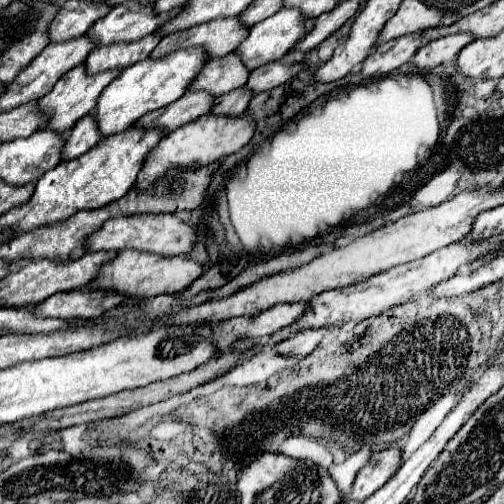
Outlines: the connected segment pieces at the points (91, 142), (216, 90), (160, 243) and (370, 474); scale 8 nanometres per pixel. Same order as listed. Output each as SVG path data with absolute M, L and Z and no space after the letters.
M85 115L67 133L65 145L63 145L63 151L61 151L61 161L71 161L71 159L81 157L91 147L95 147L95 143L99 143L99 139L101 139L101 135L97 131L95 121L89 115Z
M229 53L221 59L211 59L189 83L187 91L207 91L213 97L229 93L231 89L243 87L249 77L249 71L243 67L241 59L235 53Z
M131 215L131 217L113 217L103 223L101 229L91 233L85 241L85 251L117 251L117 249L135 249L147 251L161 257L173 257L189 253L197 235L195 229L175 215Z
M389 447L389 449L373 453L371 459L367 461L367 465L363 469L359 469L347 499L365 501L369 495L373 495L379 487L383 487L389 481L389 477L399 469L399 465L401 465L399 447Z

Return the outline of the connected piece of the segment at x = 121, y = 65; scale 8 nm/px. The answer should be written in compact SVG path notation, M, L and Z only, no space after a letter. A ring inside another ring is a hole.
M147 35L135 43L119 43L109 45L103 49L93 49L85 61L85 71L89 75L103 73L103 71L123 71L135 65L141 59L147 59L149 53L155 49L161 37Z

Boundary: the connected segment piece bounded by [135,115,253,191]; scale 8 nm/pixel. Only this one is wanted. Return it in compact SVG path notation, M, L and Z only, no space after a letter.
M203 115L197 121L191 121L189 125L179 127L177 131L165 135L157 147L145 157L145 163L137 175L135 189L145 191L159 179L165 179L169 169L199 169L207 167L215 161L221 161L223 157L239 151L243 145L249 143L253 137L253 119L247 115L239 117L215 117L215 115Z

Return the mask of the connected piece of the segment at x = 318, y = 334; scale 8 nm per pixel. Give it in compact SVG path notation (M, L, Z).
M307 329L307 331L299 331L293 337L289 337L287 341L277 343L275 351L279 355L285 357L295 357L295 359L303 359L307 357L321 341L321 337L327 333L329 329Z

